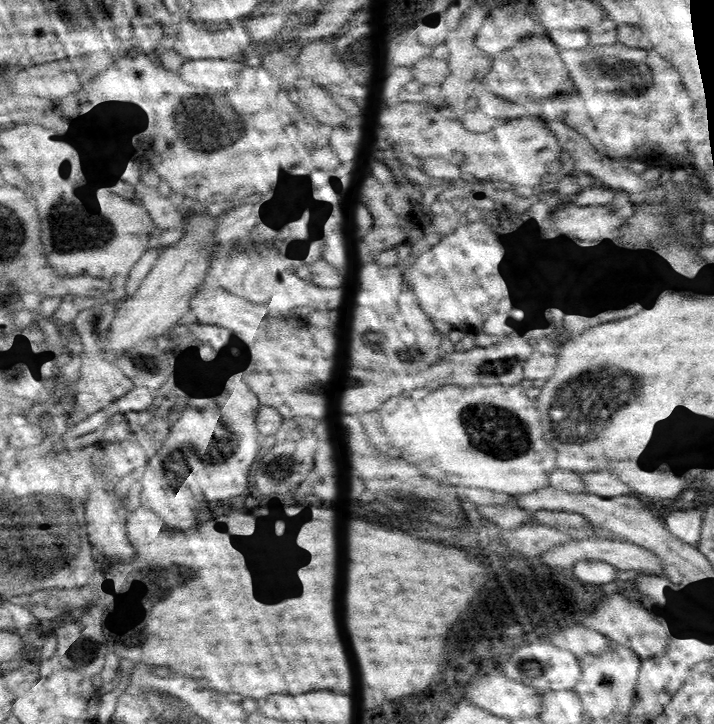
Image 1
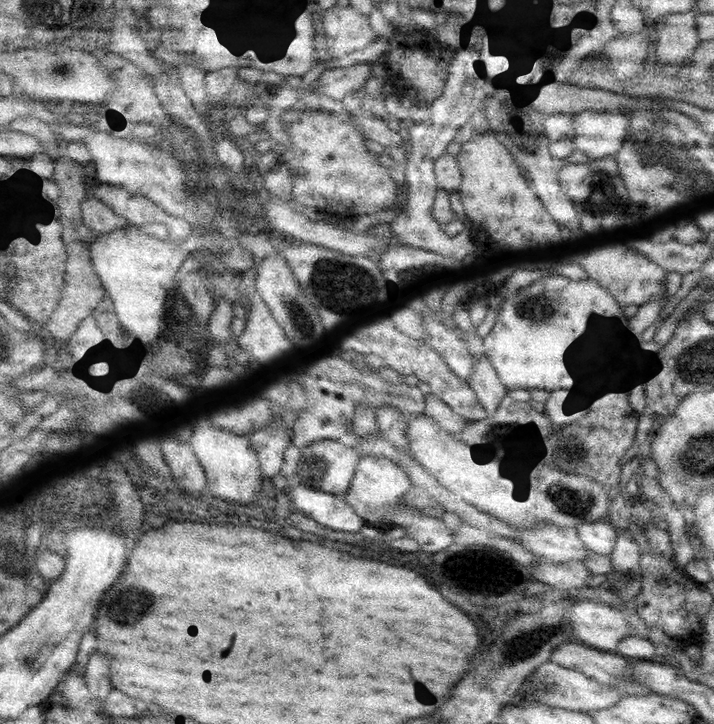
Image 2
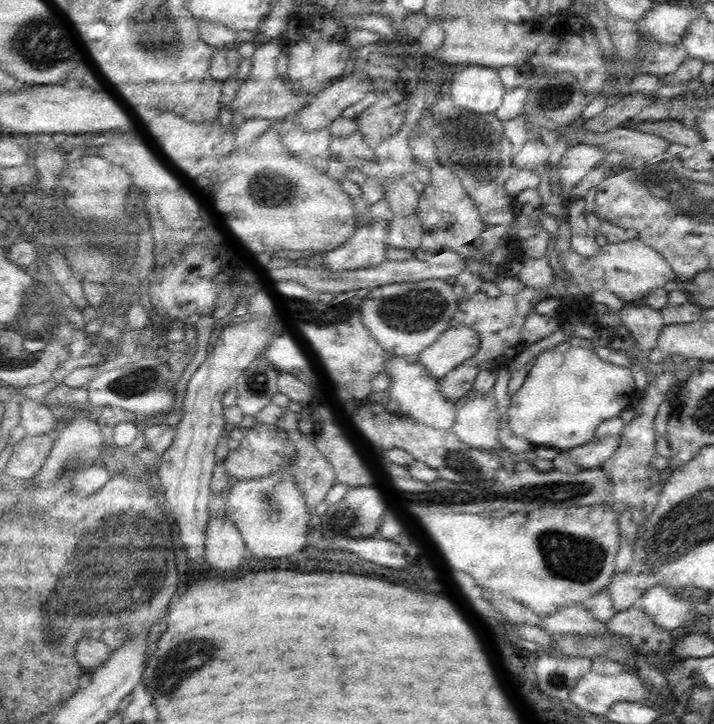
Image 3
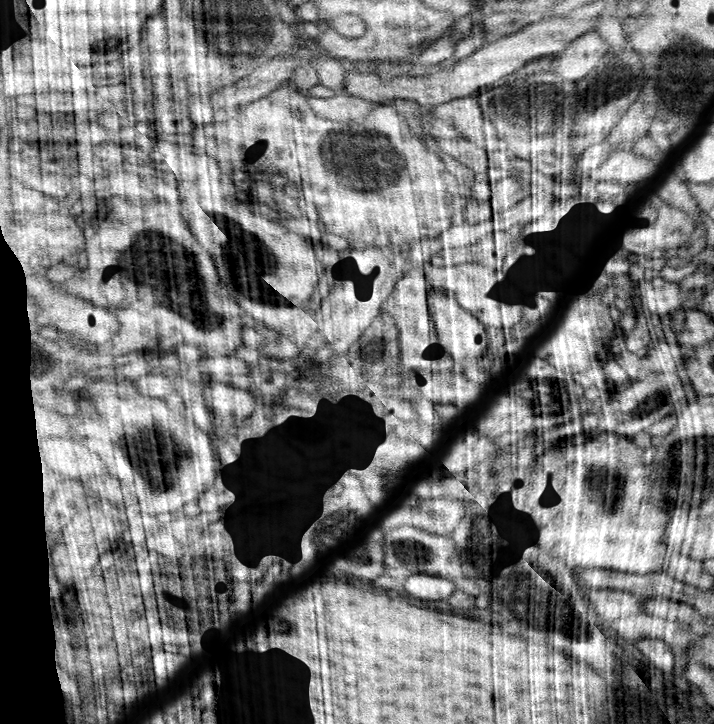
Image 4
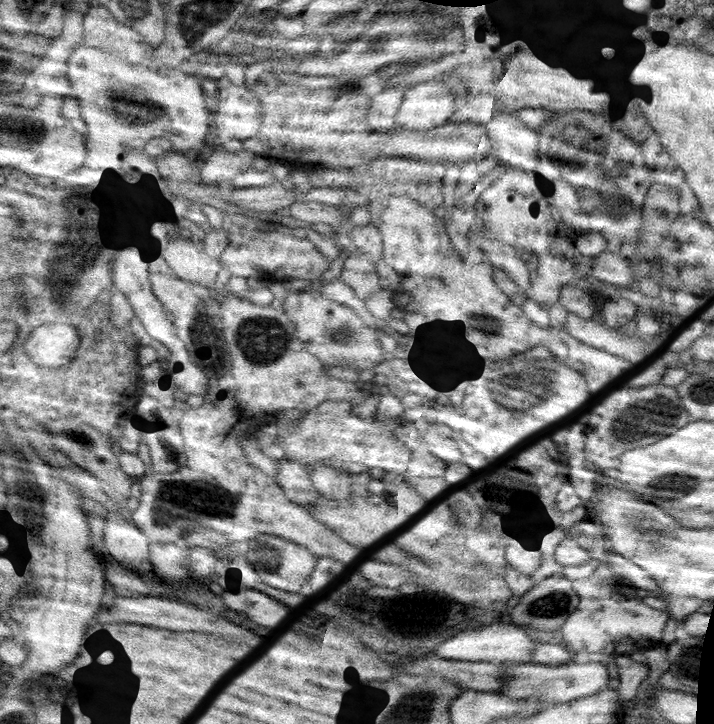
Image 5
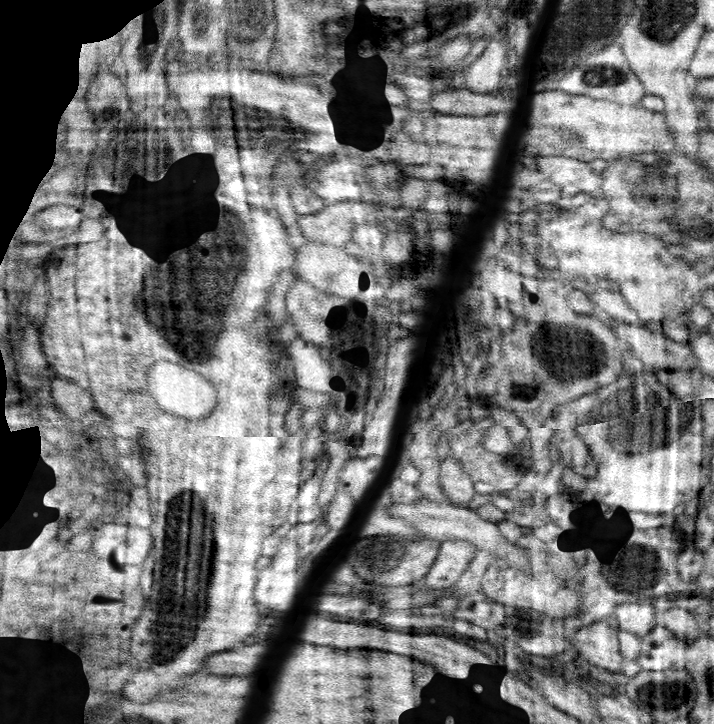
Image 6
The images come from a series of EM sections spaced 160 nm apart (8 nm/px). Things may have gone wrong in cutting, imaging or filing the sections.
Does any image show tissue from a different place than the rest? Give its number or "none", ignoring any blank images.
none

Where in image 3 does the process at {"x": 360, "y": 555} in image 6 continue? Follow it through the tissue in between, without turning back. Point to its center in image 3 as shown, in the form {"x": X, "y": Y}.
{"x": 358, "y": 516}

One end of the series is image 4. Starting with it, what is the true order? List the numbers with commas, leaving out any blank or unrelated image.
4, 1, 3, 2, 5, 6

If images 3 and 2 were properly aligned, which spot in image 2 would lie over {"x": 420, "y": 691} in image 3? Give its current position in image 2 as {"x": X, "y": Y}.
{"x": 386, "y": 657}

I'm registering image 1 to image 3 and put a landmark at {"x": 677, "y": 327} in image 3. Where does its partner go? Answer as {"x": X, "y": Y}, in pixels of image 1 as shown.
{"x": 586, "y": 208}

